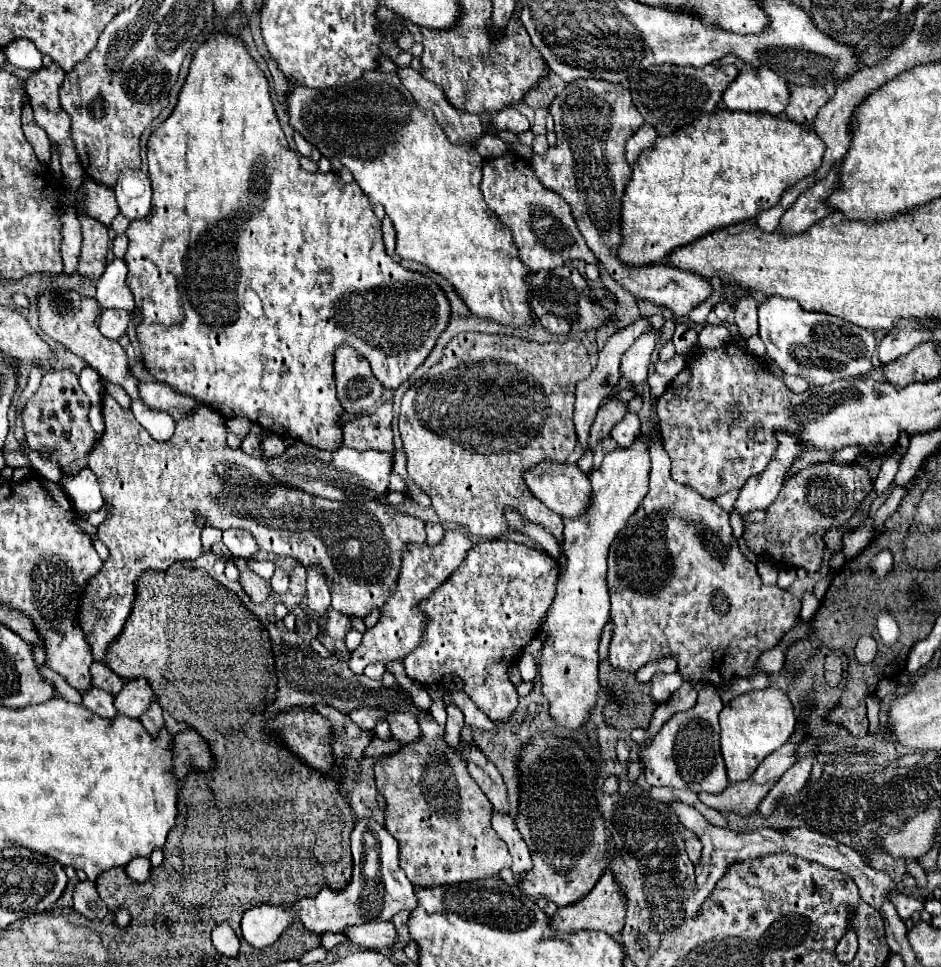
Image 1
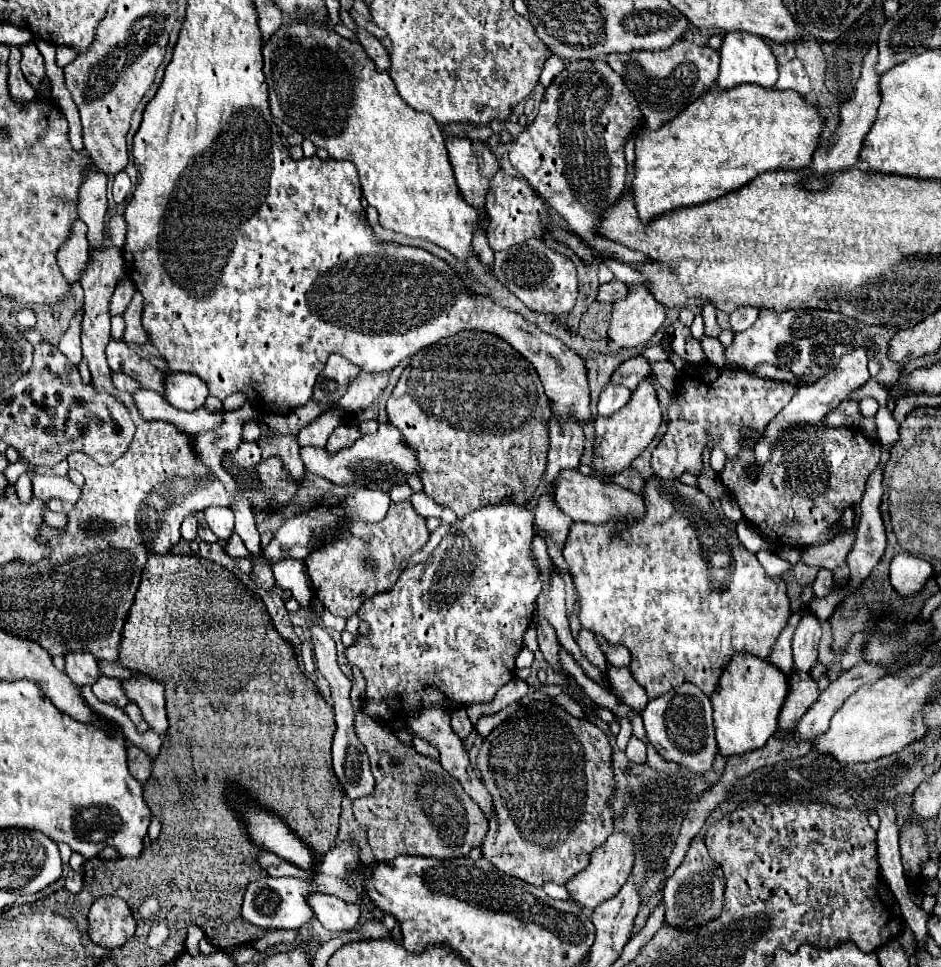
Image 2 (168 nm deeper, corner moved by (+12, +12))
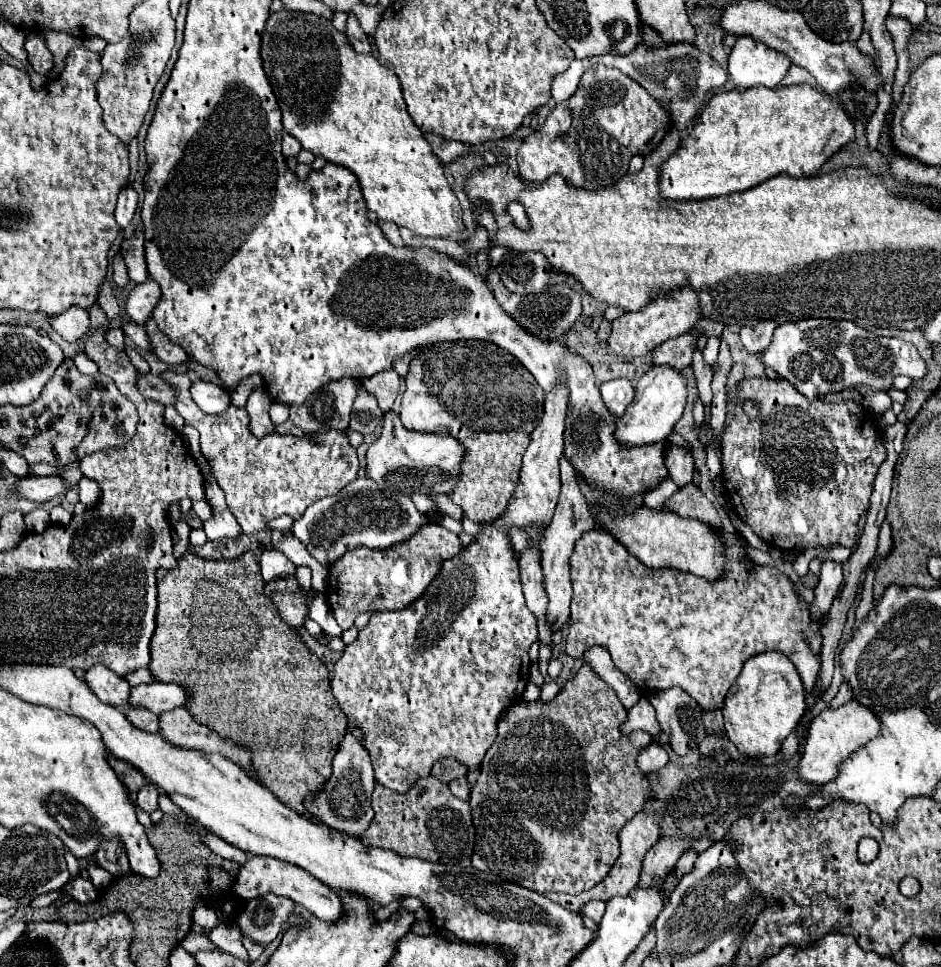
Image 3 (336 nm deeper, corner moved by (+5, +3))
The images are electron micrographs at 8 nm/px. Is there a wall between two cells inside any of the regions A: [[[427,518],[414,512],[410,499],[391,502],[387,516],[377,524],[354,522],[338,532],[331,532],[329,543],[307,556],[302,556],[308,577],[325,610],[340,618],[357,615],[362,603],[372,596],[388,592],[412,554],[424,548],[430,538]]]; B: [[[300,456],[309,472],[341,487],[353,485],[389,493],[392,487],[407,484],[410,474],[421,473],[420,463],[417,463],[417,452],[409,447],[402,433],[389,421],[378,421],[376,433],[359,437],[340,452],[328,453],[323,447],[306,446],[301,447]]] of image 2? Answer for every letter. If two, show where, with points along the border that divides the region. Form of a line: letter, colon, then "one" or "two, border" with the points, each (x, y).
A: one
B: one

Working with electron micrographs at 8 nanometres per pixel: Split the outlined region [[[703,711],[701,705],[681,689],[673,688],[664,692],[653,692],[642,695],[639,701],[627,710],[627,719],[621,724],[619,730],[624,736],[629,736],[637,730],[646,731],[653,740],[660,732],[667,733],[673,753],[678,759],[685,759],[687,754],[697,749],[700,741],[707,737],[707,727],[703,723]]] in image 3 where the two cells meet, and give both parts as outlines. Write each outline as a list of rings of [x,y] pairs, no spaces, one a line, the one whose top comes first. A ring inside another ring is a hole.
[[[678,688],[667,689],[664,692],[653,692],[645,696],[656,711],[661,732],[669,735],[669,745],[671,745],[673,753],[677,755],[678,759],[685,759],[687,754],[691,754],[691,751],[697,749],[700,741],[707,737],[707,727],[703,723],[704,709],[693,697],[688,696],[687,692]]]
[[[642,695],[639,701],[627,710],[627,719],[619,727],[620,732],[624,736],[629,736],[634,731],[642,730],[651,735],[653,740],[661,732],[656,711],[647,699],[647,696]]]

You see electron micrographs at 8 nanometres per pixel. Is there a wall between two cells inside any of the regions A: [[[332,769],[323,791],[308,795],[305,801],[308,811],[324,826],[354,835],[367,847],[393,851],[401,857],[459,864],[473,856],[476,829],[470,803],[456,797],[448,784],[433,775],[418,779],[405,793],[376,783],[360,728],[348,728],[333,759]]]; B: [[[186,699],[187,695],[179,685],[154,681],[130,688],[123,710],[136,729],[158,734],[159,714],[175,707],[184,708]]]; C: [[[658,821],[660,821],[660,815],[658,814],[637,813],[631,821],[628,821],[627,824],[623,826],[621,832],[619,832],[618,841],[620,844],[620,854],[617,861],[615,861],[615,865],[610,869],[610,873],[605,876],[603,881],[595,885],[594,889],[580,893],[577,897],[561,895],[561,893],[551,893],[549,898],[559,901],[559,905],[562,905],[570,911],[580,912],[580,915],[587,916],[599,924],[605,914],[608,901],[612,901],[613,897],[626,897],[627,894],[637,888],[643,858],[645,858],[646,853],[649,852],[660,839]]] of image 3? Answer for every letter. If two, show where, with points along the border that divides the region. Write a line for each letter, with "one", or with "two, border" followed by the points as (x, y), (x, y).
A: two, border (376, 783), (371, 794), (373, 816), (360, 837)
B: two, border (125, 707), (142, 707), (158, 714)
C: two, border (606, 903), (603, 900), (594, 899), (586, 902), (579, 909), (580, 911)

